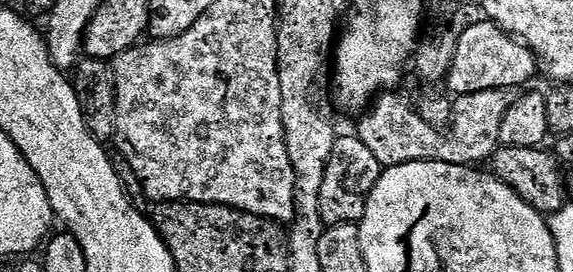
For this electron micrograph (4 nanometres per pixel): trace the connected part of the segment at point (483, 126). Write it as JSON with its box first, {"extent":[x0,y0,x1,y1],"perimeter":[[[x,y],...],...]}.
{"extent":[357,91,513,169],"perimeter":[[[482,91],[458,96],[453,103],[453,122],[443,134],[440,128],[430,127],[414,106],[410,107],[401,96],[395,94],[399,93],[380,94],[362,116],[364,119],[357,128],[359,139],[369,145],[373,157],[377,157],[384,169],[430,159],[464,165],[486,164],[501,146],[501,125],[513,102],[511,91]]]}

